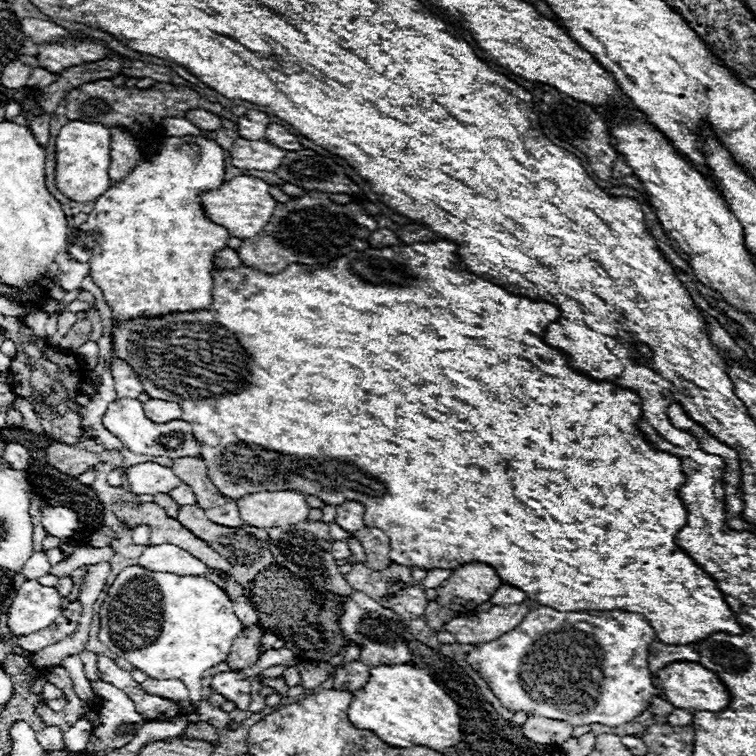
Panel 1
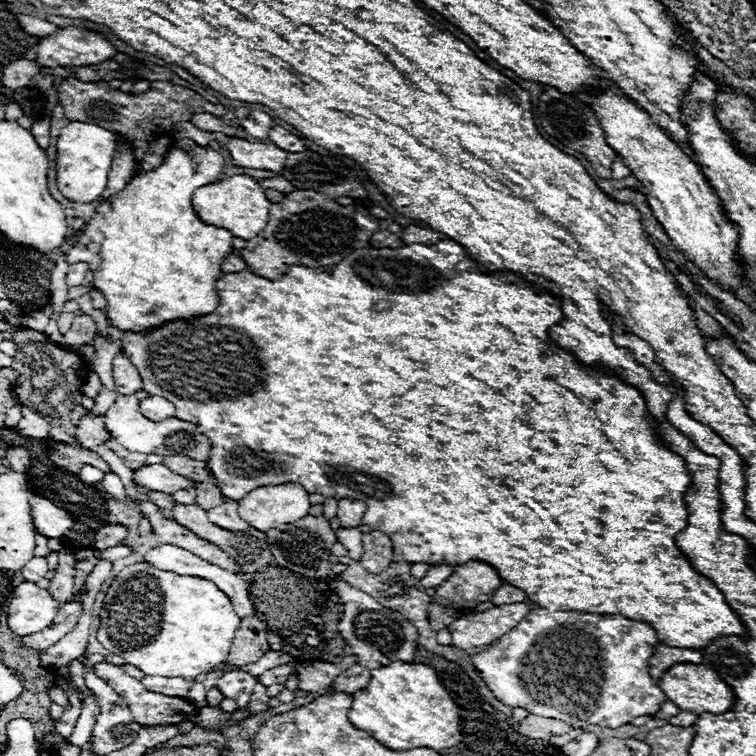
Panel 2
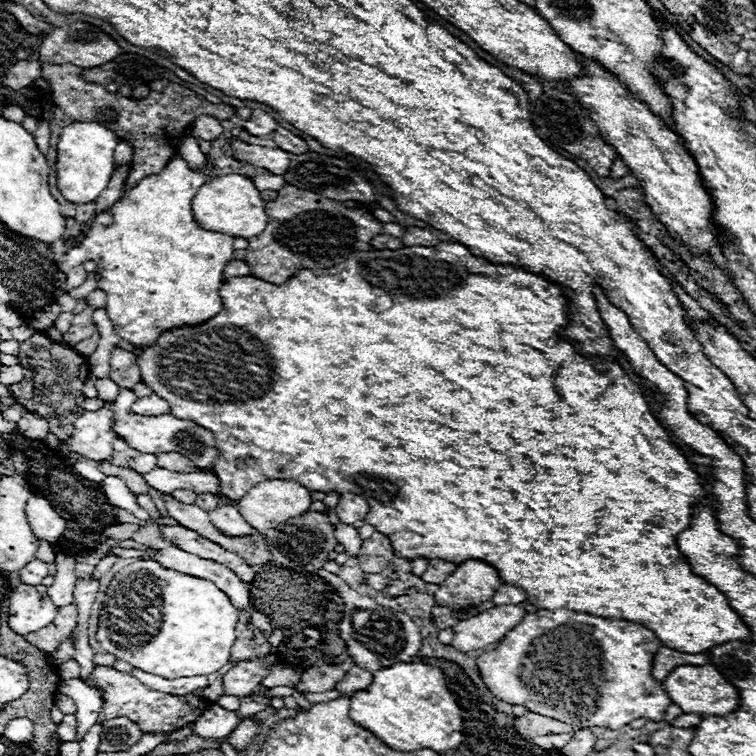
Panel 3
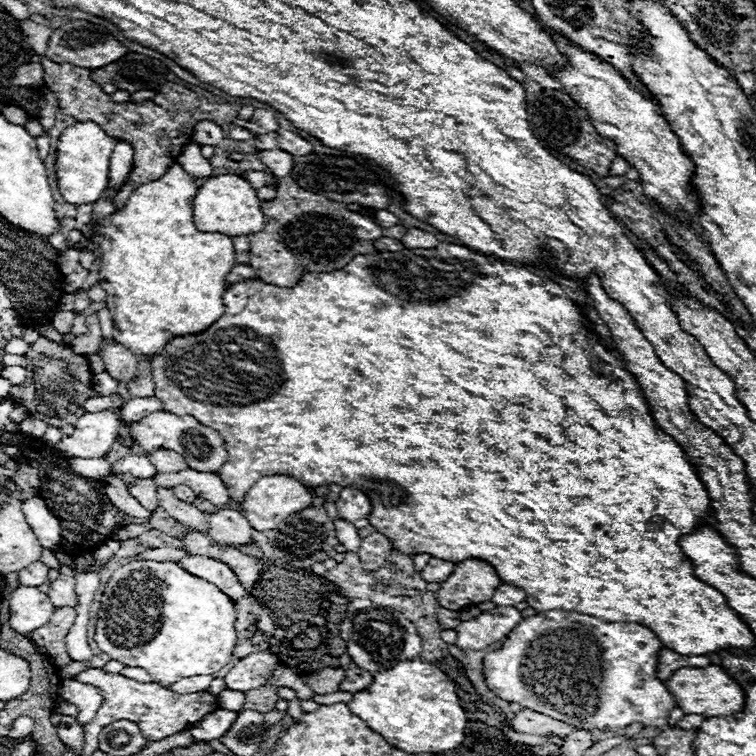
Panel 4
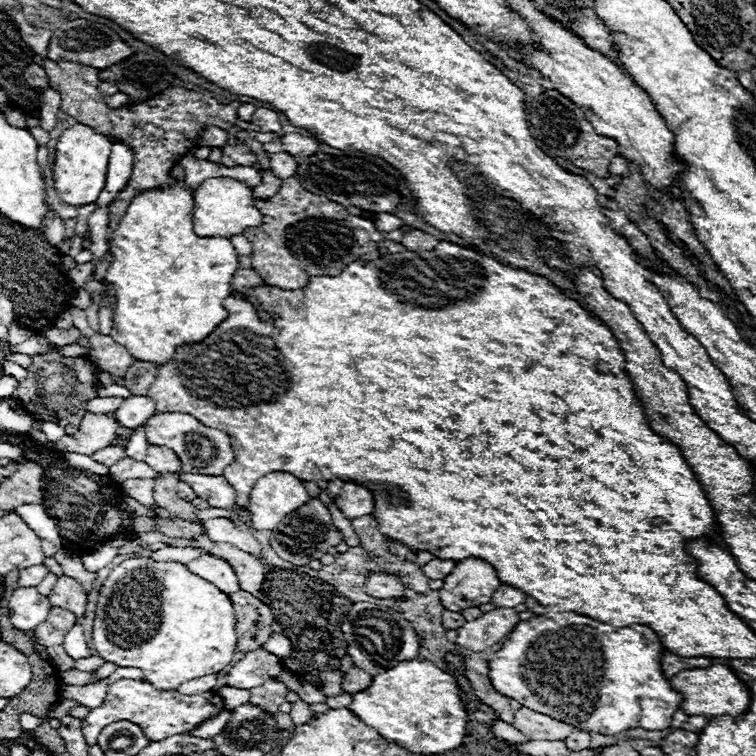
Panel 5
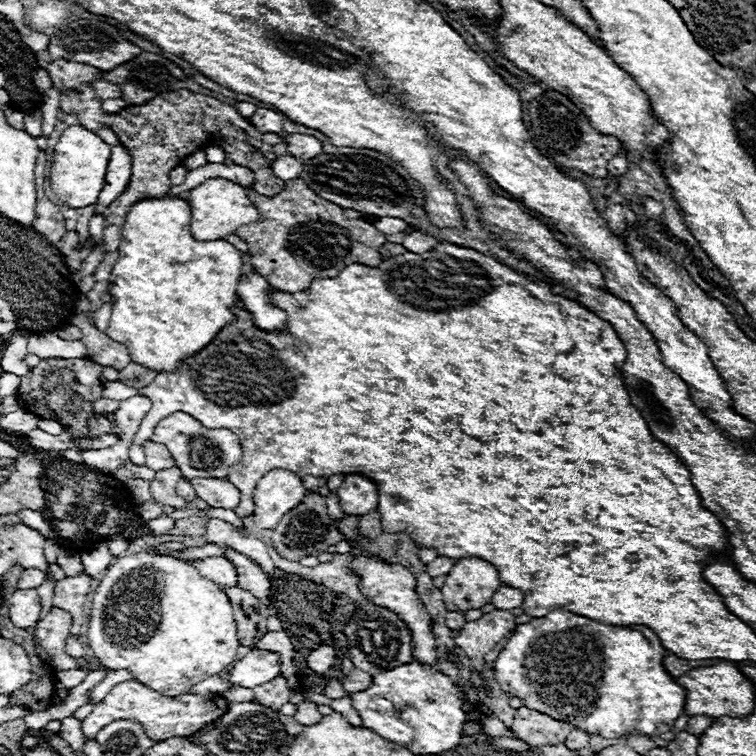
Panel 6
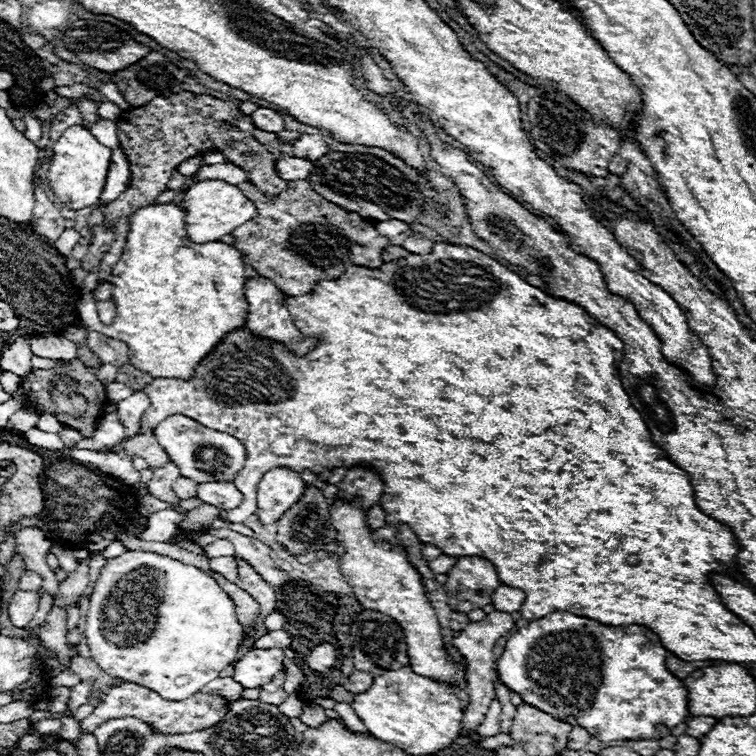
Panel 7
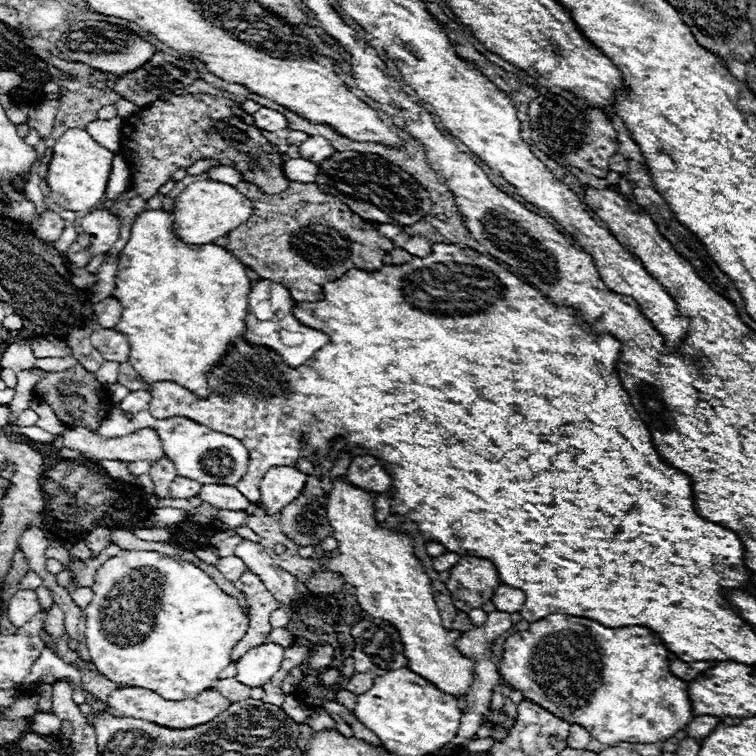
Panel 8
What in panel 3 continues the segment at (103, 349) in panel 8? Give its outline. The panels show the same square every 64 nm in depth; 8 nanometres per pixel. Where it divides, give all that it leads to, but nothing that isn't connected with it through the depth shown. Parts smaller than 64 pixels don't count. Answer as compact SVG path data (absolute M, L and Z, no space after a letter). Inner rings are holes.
M120 346L112 350L110 356L110 378L120 388L130 388L140 380L140 368L136 364L136 356Z

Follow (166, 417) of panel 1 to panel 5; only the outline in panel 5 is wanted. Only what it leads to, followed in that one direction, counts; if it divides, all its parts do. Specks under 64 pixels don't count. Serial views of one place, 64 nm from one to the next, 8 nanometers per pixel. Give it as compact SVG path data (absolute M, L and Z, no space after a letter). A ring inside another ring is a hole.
M130 396L114 412L114 418L118 420L120 426L128 430L136 430L154 414L154 410L156 410L154 400L150 400L148 396Z

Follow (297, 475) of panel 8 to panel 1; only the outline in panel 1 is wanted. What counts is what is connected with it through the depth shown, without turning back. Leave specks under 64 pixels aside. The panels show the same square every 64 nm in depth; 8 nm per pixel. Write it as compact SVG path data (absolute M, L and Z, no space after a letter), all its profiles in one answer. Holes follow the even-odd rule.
M294 490L254 492L236 502L244 524L256 528L292 526L306 520L310 510L306 496Z

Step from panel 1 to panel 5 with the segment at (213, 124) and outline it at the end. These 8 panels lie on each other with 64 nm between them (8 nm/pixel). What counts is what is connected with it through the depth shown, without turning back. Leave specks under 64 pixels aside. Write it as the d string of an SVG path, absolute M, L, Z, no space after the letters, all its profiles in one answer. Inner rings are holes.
M208 128L204 132L200 132L200 146L224 146L228 140L228 134L222 128Z

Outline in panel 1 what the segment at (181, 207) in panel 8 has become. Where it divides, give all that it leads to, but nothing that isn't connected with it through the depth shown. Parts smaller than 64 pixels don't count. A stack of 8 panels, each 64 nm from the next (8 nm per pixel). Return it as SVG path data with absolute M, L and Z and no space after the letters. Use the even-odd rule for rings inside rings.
M234 176L232 180L224 182L220 188L216 190L208 190L200 196L204 214L214 222L224 226L226 230L230 230L230 236L236 238L254 238L270 220L272 212L274 212L274 204L276 200L268 194L270 184L254 178L254 176Z

